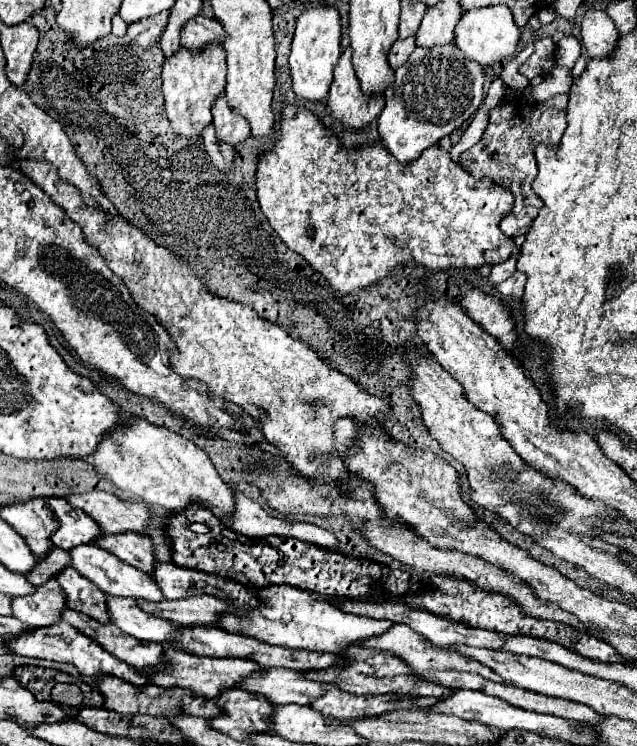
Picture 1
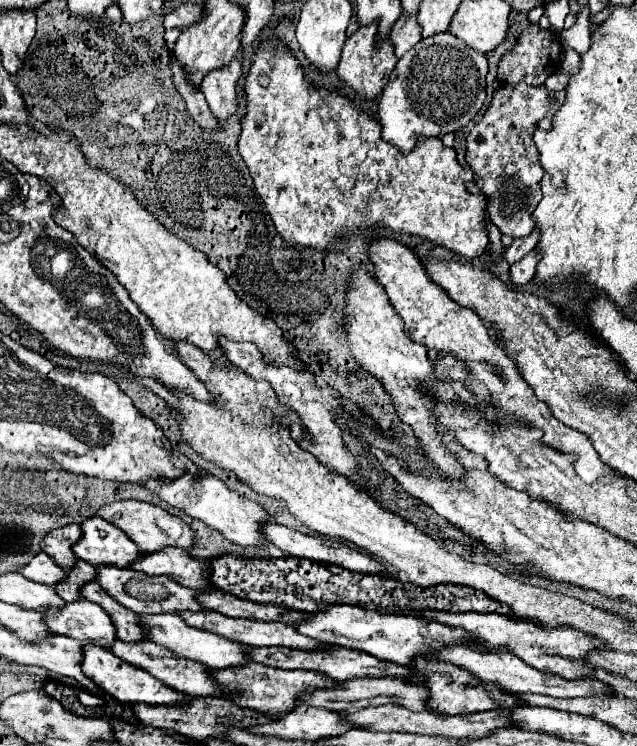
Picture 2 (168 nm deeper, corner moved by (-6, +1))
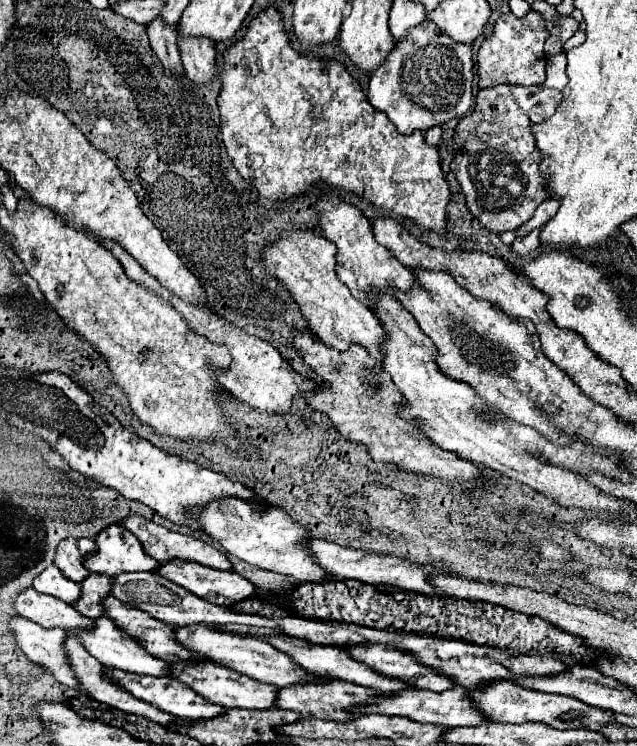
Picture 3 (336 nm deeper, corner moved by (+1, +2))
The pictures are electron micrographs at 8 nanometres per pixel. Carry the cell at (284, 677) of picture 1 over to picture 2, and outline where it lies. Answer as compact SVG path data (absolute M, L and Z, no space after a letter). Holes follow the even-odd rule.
M366 676L366 678L350 678L344 682L336 682L334 688L316 688L314 692L302 692L298 696L298 702L310 704L310 706L320 706L328 708L334 712L346 710L346 708L368 708L368 706L380 706L380 704L402 704L414 712L420 712L426 708L422 704L426 700L426 692L422 688L410 688L410 684L402 682L402 678L376 678L376 676Z

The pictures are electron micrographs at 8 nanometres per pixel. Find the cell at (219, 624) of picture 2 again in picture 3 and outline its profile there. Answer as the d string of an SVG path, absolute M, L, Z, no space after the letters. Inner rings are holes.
M235 625L235 627L231 627L231 631L243 631L245 635L263 635L269 643L275 643L275 647L279 647L281 651L287 651L287 655L291 655L291 659L295 659L295 663L299 663L301 667L307 667L307 671L323 671L323 673L327 673L327 675L331 675L335 679L349 681L349 683L355 683L355 685L363 685L363 687L373 687L373 689L379 689L383 693L395 693L395 691L411 689L411 683L407 683L407 681L393 679L393 677L385 677L385 675L373 671L371 667L367 667L363 663L357 663L341 647L313 645L313 643L303 641L303 639L297 639L297 637L287 637L285 633L271 633L271 631L265 633L265 629L257 629L257 627L241 627L241 625Z

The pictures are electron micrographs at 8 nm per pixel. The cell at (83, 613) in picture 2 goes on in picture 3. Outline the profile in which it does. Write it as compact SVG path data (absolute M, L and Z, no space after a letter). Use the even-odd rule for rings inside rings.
M99 617L95 621L95 631L87 631L87 635L83 635L83 631L71 631L69 635L79 635L79 639L83 639L83 645L87 645L87 651L107 667L123 669L123 671L129 671L129 673L151 675L151 677L171 675L171 665L169 663L165 663L163 659L157 659L151 653L147 653L147 649L143 649L137 639L133 639L125 631L121 631L115 625L115 621L109 619L109 617Z

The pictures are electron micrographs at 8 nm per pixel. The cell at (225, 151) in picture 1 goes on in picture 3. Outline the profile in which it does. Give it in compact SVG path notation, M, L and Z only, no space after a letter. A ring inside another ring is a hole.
M155 17L147 25L147 35L149 35L149 41L151 41L151 49L157 53L157 57L167 67L167 71L177 69L181 73L183 71L183 65L181 65L179 51L177 51L177 35L175 35L175 29L169 27L163 21L163 17Z

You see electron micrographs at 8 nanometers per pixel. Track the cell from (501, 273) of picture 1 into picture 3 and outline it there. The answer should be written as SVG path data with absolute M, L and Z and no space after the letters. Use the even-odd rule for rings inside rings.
M547 199L547 201L543 201L543 203L537 207L535 215L533 215L525 225L519 227L519 237L527 235L529 231L533 231L533 229L537 229L537 227L543 227L549 219L553 219L553 215L555 215L557 209L559 209L559 199Z

